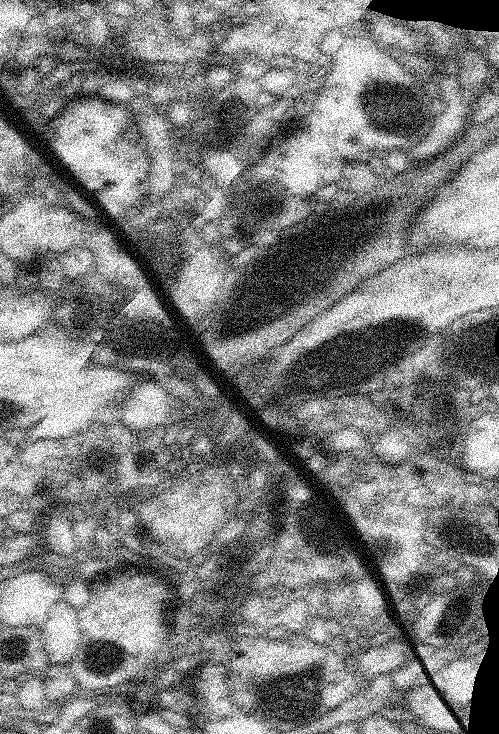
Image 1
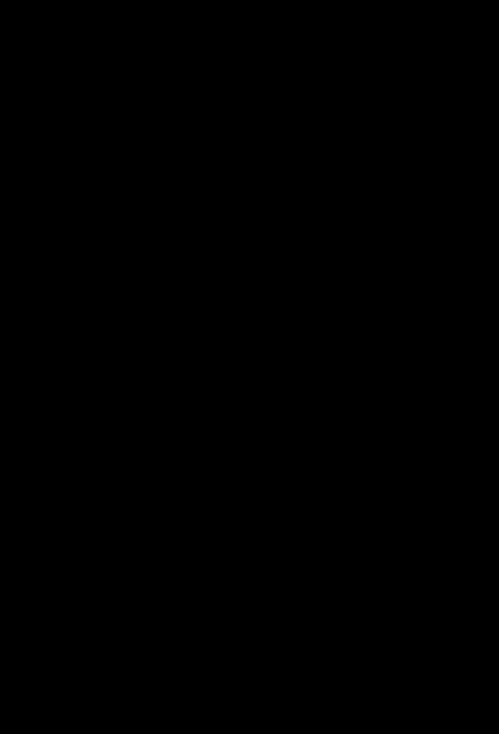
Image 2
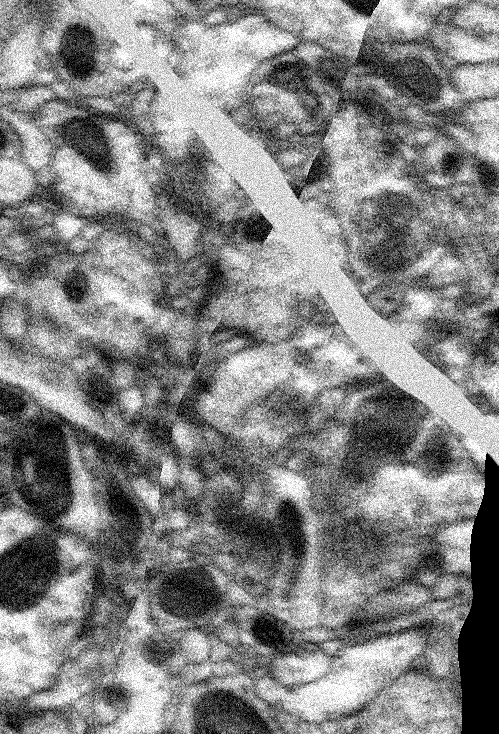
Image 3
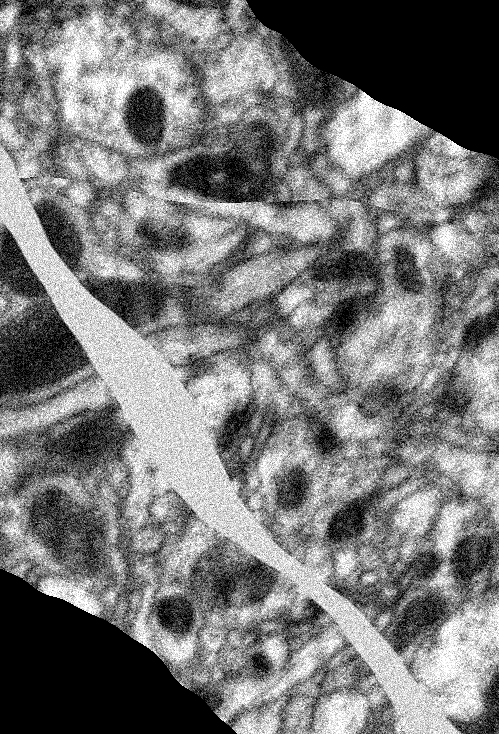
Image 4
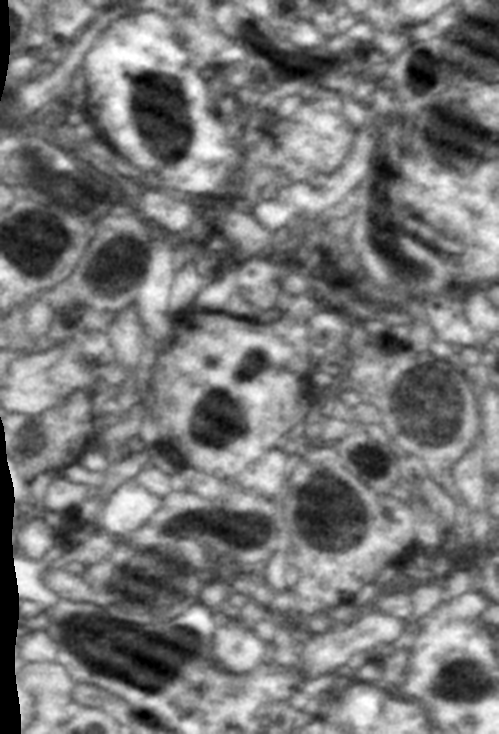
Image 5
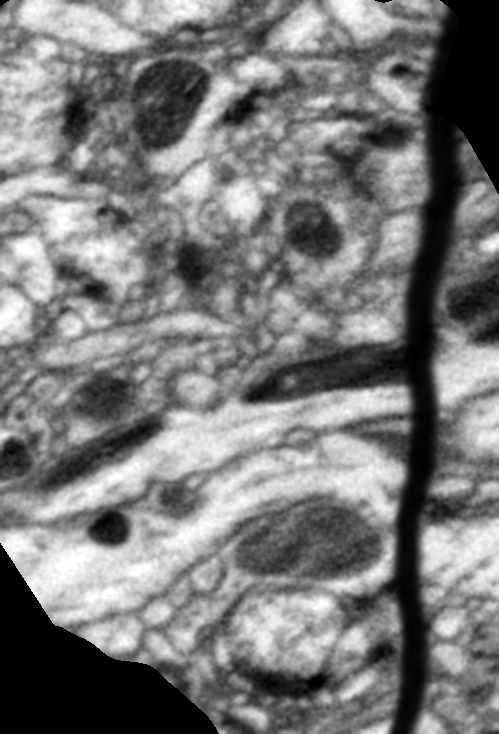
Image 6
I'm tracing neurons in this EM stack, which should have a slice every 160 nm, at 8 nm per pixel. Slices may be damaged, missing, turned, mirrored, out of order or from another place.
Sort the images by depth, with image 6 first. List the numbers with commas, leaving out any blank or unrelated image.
6, 1, 4, 3, 5

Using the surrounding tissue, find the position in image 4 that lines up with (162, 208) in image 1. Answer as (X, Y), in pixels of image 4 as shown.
(106, 170)

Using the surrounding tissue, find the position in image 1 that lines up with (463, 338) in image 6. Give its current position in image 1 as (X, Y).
(422, 335)

